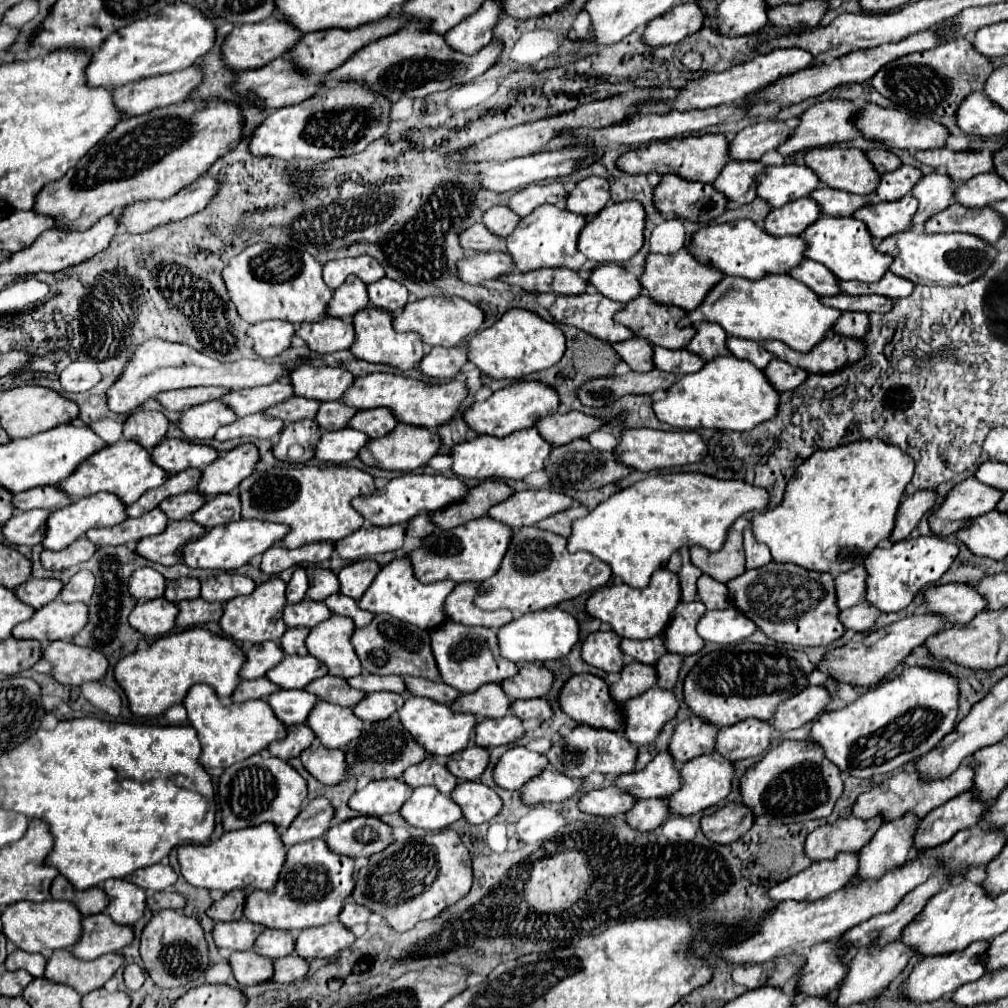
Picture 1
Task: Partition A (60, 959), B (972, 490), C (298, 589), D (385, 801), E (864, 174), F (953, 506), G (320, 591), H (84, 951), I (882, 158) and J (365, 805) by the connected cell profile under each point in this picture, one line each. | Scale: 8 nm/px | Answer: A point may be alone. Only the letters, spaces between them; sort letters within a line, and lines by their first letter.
A
B F
C
D J
E
G
H
I

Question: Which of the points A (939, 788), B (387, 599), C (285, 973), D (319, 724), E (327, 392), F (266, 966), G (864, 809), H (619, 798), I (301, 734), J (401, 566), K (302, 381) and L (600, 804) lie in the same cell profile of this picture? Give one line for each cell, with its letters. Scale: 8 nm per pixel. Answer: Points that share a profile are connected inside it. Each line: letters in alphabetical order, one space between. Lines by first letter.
A G
B J
C
D
E K
F
H L
I

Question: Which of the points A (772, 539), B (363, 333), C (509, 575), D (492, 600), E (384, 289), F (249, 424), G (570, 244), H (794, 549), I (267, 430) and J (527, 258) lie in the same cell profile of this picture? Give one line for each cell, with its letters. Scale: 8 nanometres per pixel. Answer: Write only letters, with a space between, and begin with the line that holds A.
A H
B
C D
E
F I
G J

